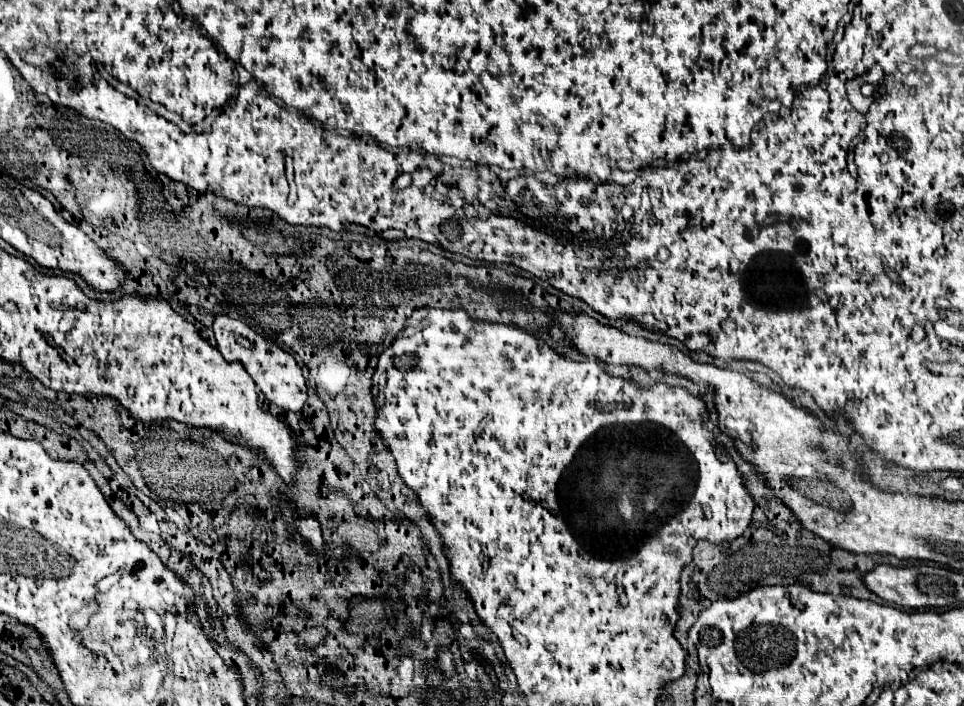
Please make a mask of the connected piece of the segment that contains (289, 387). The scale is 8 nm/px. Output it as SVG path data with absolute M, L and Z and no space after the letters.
M218 315L214 319L214 335L216 335L216 347L224 359L238 361L244 365L248 375L253 378L254 383L266 395L268 401L274 405L286 409L286 411L300 411L306 403L306 383L302 377L302 369L298 367L296 359L282 351L278 345L274 345L270 339L264 339L253 329L248 327L244 321L233 319L228 315Z

